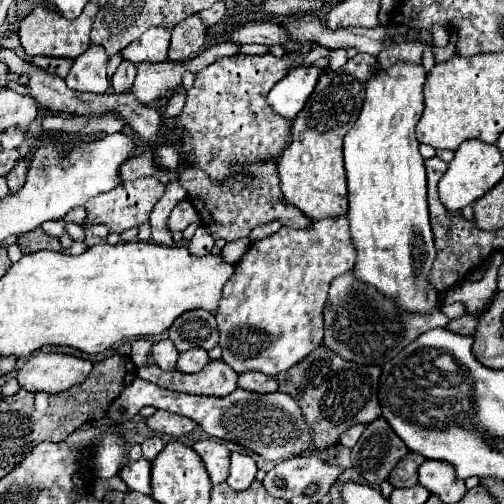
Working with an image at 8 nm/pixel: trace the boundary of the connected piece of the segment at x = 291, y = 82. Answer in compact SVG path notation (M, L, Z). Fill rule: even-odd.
M316 67L290 69L284 79L278 81L266 95L272 111L282 115L284 119L294 119L314 91L320 73L322 71Z

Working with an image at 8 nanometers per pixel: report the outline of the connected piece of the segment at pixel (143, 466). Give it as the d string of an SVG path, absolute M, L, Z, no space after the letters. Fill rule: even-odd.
M146 459L128 461L128 463L124 463L124 467L118 475L122 475L122 479L130 487L130 491L150 495L150 491L152 491L152 487L150 487L150 469L152 469L152 463L146 461Z

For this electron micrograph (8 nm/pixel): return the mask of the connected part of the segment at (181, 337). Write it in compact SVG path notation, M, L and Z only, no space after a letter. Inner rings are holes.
M204 309L186 311L172 323L172 327L168 329L168 337L180 353L194 347L210 351L218 345L218 329L214 315Z

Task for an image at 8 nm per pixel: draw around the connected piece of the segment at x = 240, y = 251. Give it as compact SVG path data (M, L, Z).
M248 237L238 241L228 242L221 251L222 258L228 263L236 263L250 247L251 240Z

